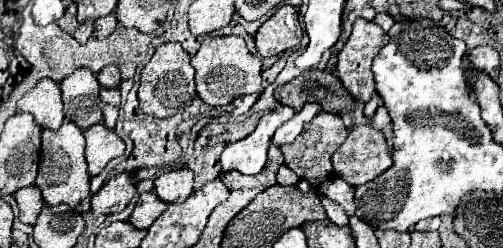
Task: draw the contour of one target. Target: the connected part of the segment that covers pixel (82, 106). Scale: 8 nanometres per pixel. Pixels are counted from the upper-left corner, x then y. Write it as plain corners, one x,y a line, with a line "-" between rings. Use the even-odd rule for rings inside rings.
78,68
60,82
64,114
76,126
90,128
102,120
102,102
100,102
100,84
96,74
88,68

